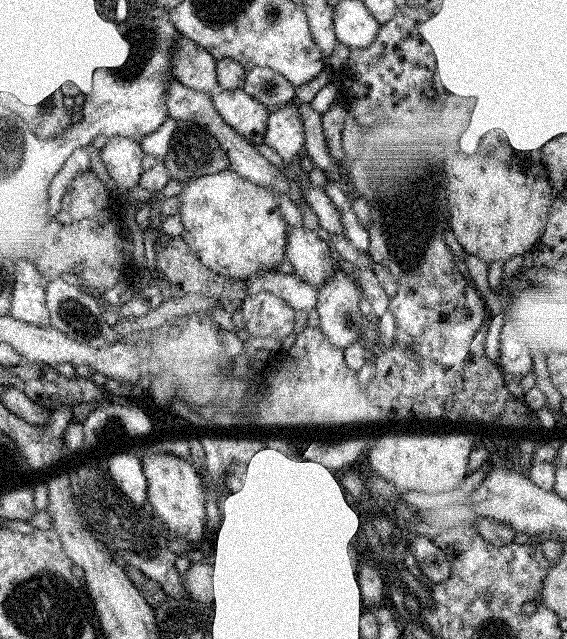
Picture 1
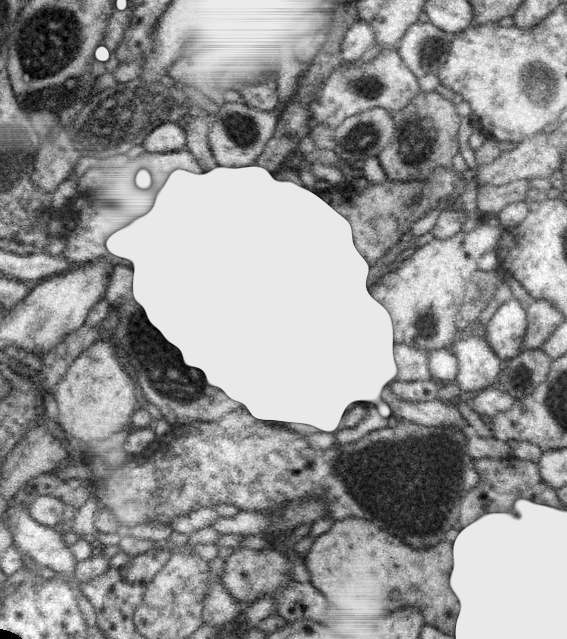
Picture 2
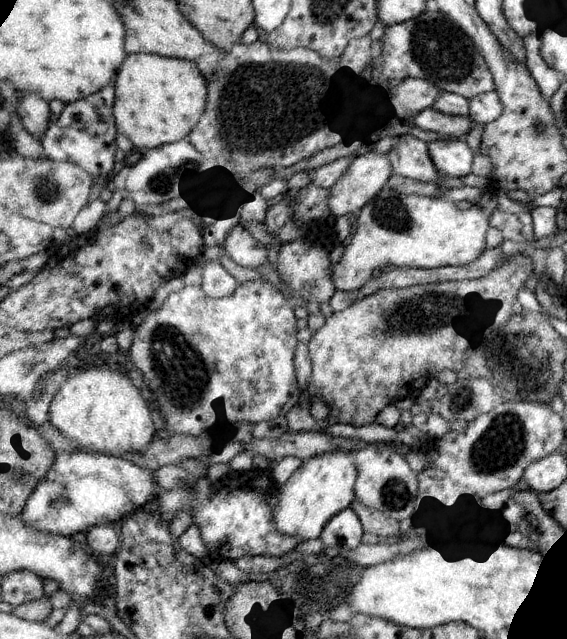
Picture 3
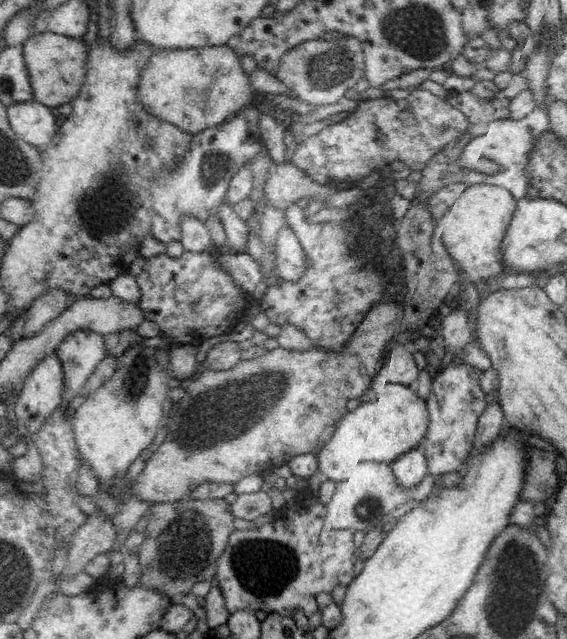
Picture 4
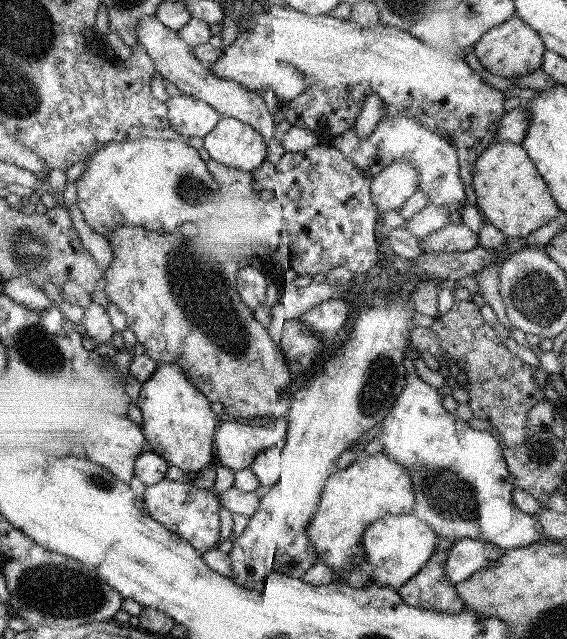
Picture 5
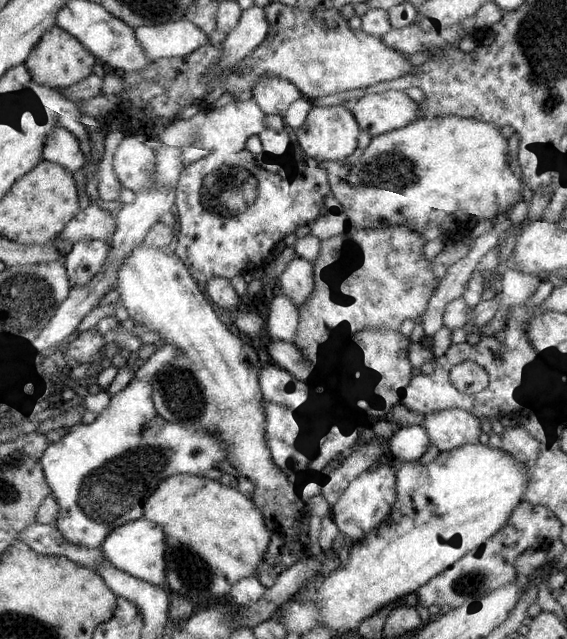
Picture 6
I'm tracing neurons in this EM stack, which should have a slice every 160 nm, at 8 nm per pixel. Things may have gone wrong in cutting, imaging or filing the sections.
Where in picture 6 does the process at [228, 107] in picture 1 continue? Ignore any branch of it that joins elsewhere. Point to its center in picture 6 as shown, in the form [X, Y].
[378, 113]

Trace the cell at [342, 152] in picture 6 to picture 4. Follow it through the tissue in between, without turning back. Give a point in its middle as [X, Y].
[84, 349]

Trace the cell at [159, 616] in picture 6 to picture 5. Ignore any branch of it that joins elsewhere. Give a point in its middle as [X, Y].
[468, 556]

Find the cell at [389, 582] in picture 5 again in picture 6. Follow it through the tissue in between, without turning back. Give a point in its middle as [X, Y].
[138, 548]

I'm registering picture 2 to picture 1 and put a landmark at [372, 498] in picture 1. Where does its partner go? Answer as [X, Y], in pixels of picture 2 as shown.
[61, 345]

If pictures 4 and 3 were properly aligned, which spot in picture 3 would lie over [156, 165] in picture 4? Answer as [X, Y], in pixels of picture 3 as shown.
[230, 122]

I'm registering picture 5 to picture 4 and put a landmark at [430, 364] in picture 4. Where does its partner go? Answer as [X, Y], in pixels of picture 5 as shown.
[238, 483]

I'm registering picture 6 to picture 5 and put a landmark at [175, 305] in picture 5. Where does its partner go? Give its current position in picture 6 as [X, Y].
[374, 286]

